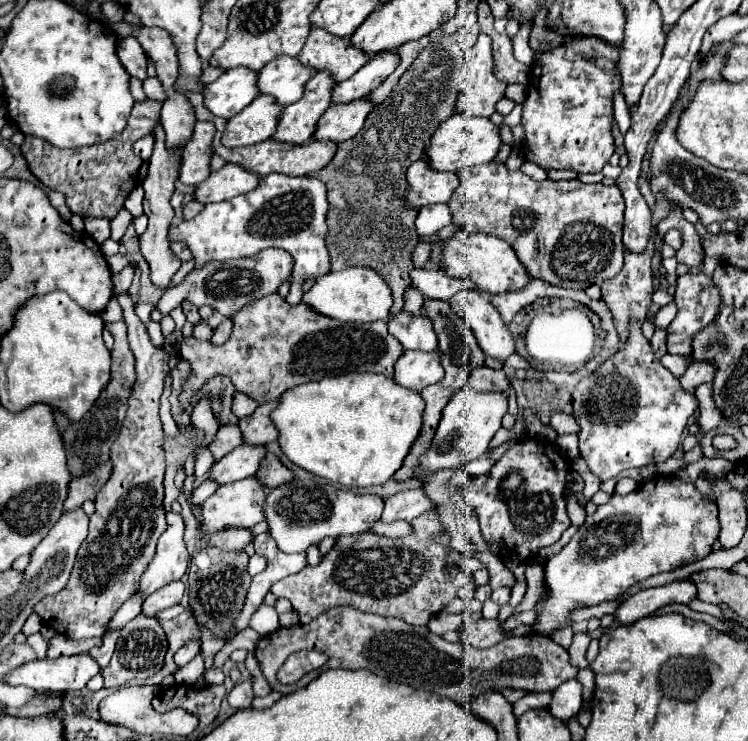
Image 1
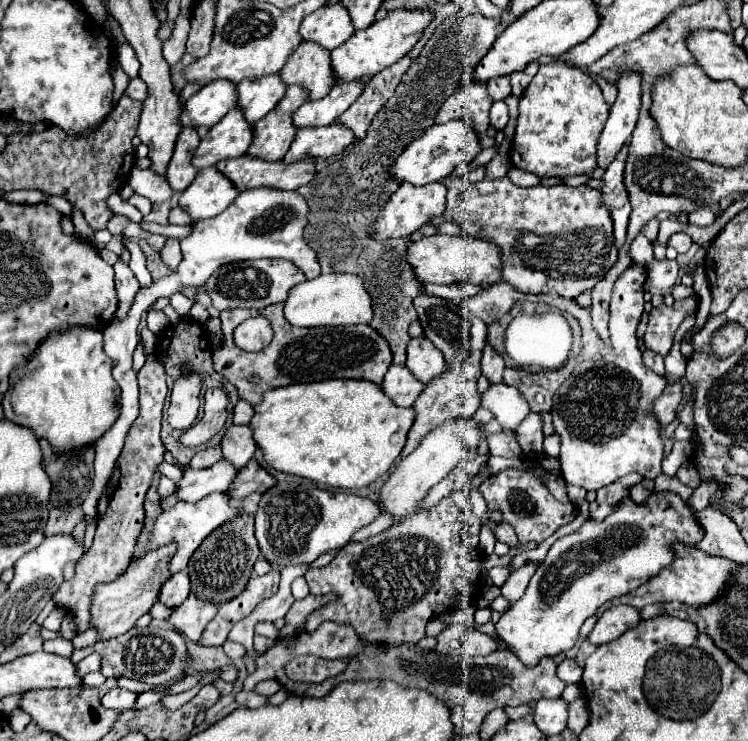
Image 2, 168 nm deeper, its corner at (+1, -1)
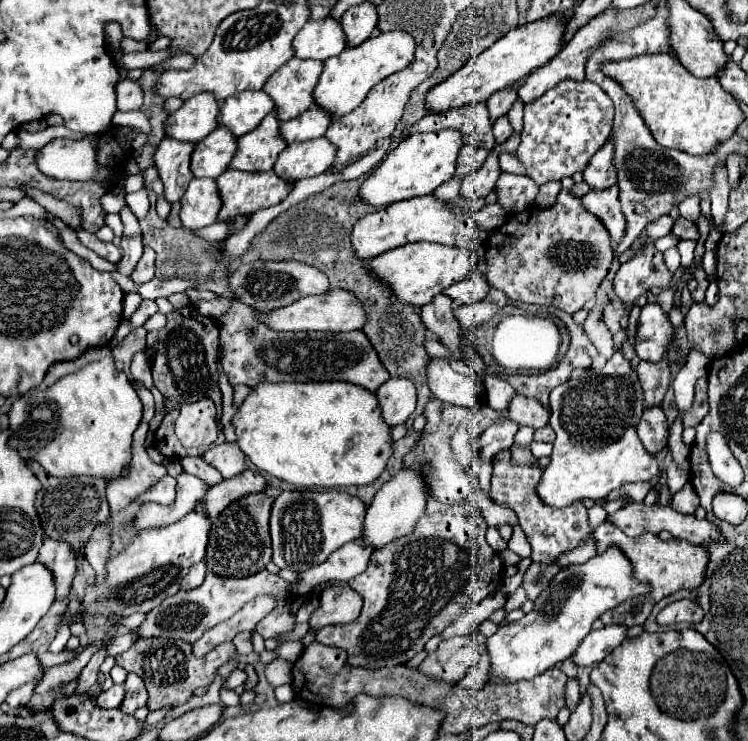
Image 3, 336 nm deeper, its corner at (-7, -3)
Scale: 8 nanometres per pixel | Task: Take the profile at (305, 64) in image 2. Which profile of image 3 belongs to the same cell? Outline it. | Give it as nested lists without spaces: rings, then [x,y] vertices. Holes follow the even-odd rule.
[[[293,57],[287,65],[279,67],[279,71],[271,75],[271,79],[267,79],[261,91],[265,91],[273,99],[281,121],[293,119],[313,105],[313,89],[319,81],[321,71],[321,61],[303,61]]]

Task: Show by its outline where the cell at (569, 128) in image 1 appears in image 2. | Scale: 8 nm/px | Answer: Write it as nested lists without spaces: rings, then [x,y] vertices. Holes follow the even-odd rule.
[[[551,63],[551,73],[541,69],[519,99],[519,119],[513,135],[513,165],[539,177],[591,175],[597,169],[595,153],[607,117],[609,113],[603,113],[603,95],[599,85],[583,69],[573,69],[565,63]]]

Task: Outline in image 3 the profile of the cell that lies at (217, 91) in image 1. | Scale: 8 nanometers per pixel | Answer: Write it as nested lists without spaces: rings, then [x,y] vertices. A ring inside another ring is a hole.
[[[199,93],[187,99],[175,113],[169,113],[163,123],[163,133],[169,139],[199,143],[217,127],[219,107],[213,95]]]

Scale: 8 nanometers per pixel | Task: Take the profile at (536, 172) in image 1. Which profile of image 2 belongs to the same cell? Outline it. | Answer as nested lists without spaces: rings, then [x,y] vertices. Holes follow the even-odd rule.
[[[511,167],[507,177],[519,187],[533,187],[541,183],[541,177],[535,177],[535,173],[527,173],[525,169],[519,169],[519,167]]]

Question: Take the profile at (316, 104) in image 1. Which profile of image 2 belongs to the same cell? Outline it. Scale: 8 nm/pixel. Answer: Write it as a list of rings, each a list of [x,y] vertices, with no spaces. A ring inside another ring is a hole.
[[[299,85],[287,87],[283,101],[271,113],[267,113],[267,117],[255,123],[253,143],[247,149],[247,153],[253,157],[261,157],[265,161],[283,159],[297,133],[291,117],[295,109],[299,109],[305,101],[307,101],[307,93],[303,93]]]

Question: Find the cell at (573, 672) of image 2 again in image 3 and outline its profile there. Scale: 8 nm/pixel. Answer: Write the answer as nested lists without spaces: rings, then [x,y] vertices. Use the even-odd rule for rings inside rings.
[[[569,679],[567,681],[567,709],[573,713],[577,703],[579,703],[579,683],[577,679]]]

